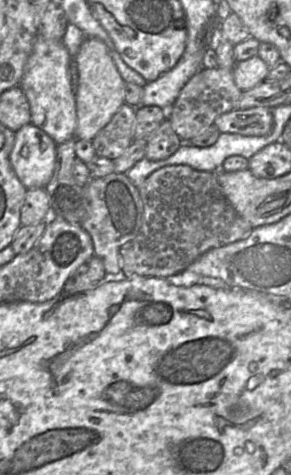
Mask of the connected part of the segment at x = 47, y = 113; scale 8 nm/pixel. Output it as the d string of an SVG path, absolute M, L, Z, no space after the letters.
M38 34L19 84L30 105L31 123L49 135L57 145L76 138L76 101L69 65L70 54L62 40L48 40Z

